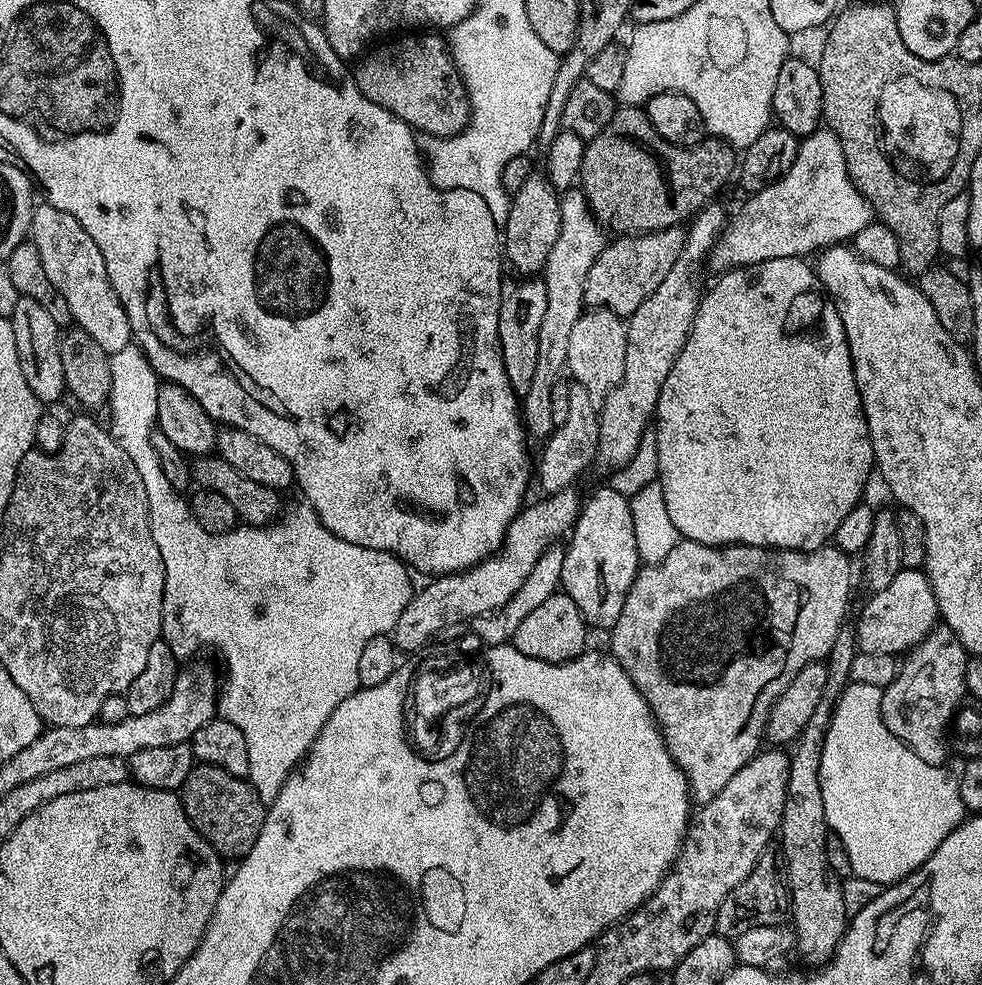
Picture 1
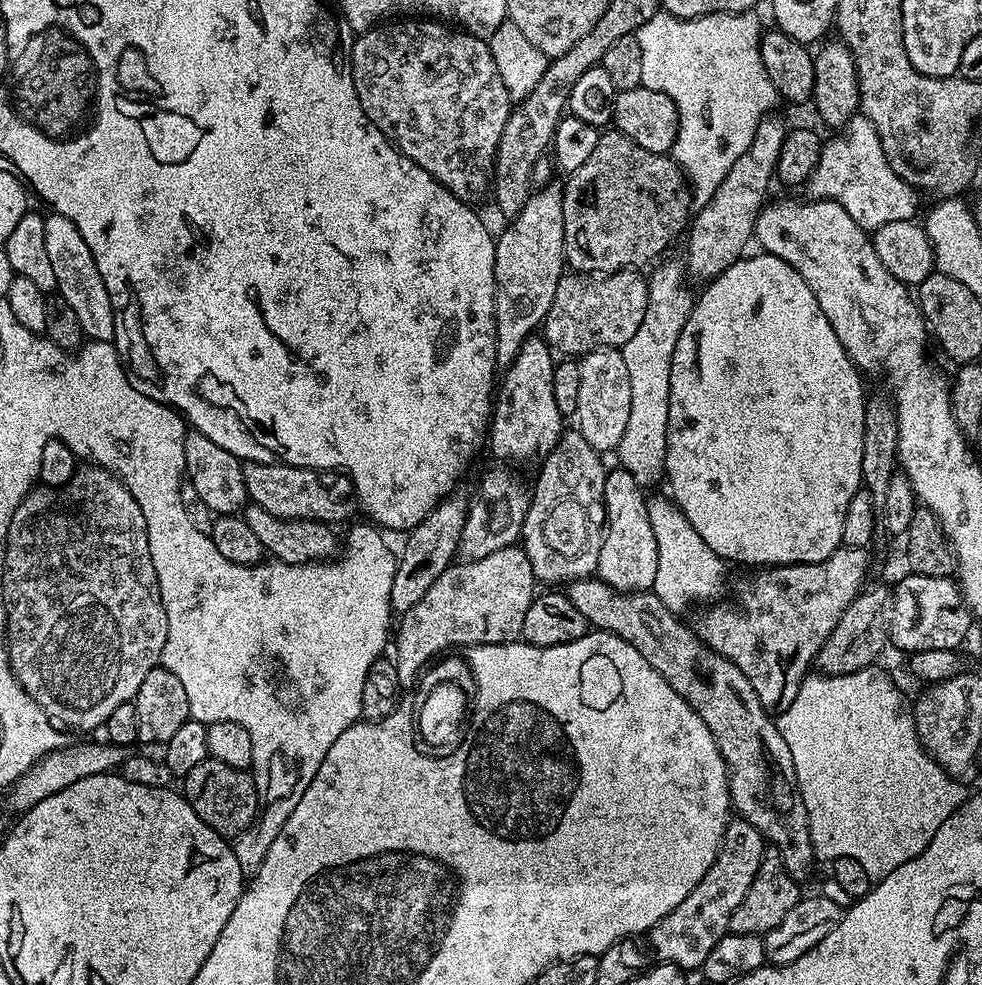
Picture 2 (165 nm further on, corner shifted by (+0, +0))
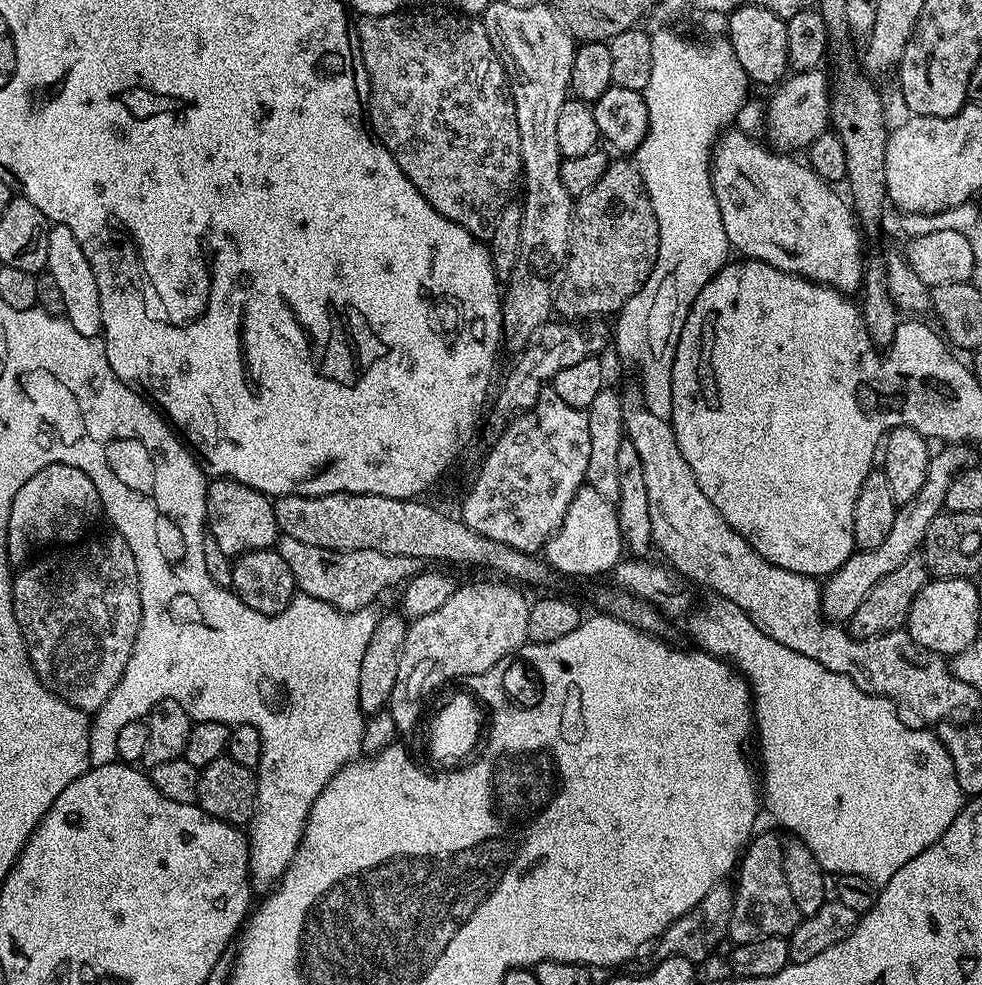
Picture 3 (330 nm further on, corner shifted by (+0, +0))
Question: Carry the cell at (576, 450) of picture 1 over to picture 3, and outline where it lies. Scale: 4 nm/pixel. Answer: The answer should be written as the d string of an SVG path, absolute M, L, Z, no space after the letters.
M583 487L576 493L566 510L566 518L562 526L548 539L542 549L543 559L557 573L564 576L600 576L603 572L611 573L622 559L620 551L624 548L624 540L620 537L620 520L616 517L613 505L602 498L593 488Z

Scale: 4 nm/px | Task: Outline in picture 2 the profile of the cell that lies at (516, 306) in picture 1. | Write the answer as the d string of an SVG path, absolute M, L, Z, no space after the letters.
M533 334L528 337L528 339L522 342L522 348L518 350L518 354L514 358L514 362L511 364L509 368L503 369L502 375L498 380L498 387L494 392L494 403L492 406L492 419L488 426L488 431L486 433L486 444L487 447L492 447L492 452L494 455L500 459L500 462L512 462L508 460L536 460L539 461L541 458L548 455L548 452L558 441L560 441L561 436L564 435L566 431L566 420L565 417L560 415L560 411L558 410L558 402L554 402L554 370L557 366L557 361L555 359L552 360L552 356L554 357L553 349L549 348L548 344L544 341L543 335Z

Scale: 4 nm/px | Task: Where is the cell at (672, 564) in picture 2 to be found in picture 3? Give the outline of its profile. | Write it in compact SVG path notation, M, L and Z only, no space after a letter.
M712 598L705 608L697 607L691 613L692 636L696 639L695 647L705 652L711 652L720 660L727 660L752 689L752 707L754 709L754 724L760 728L760 756L764 759L764 780L762 776L762 804L768 807L768 812L774 819L780 820L781 824L792 831L791 835L800 843L808 847L814 854L814 858L820 867L828 874L858 874L858 878L866 878L871 884L882 886L906 866L926 846L934 846L942 834L958 818L958 814L964 809L966 797L964 791L958 786L958 778L954 774L954 762L950 758L947 748L944 747L943 739L939 735L931 736L920 728L907 728L900 721L901 713L897 705L893 704L884 696L875 696L864 692L850 678L842 674L834 674L822 666L822 662L814 662L814 658L806 658L806 654L798 654L798 650L790 650L790 646L782 646L782 642L774 642L764 631L753 622L734 602Z

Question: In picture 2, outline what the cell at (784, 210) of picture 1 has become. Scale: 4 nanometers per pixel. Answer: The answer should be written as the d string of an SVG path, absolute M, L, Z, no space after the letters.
M862 114L851 116L839 129L837 136L823 141L814 174L806 182L807 195L838 202L848 211L850 218L865 230L886 226L886 222L913 219L916 212L917 189L905 182L890 166L874 130L874 122Z

